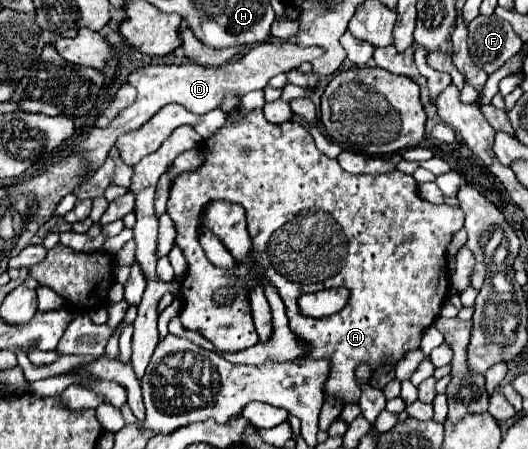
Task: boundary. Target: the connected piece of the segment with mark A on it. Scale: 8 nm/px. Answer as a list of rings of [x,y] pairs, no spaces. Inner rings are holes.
[[[252,110],[248,114],[240,114],[236,118],[226,118],[226,124],[224,128],[220,128],[220,132],[214,132],[208,140],[202,140],[202,154],[204,154],[204,162],[200,164],[200,168],[196,168],[196,172],[182,172],[180,176],[176,176],[176,180],[172,182],[172,188],[170,188],[170,198],[168,198],[168,216],[172,218],[174,222],[174,228],[176,228],[176,246],[182,248],[184,256],[186,256],[186,262],[188,262],[188,272],[182,280],[182,286],[180,286],[180,296],[182,296],[182,312],[180,312],[180,318],[182,318],[182,324],[184,328],[188,330],[194,330],[194,332],[200,332],[204,338],[208,338],[218,350],[224,350],[224,352],[240,352],[240,350],[246,350],[248,346],[254,346],[258,342],[258,334],[254,330],[254,322],[252,322],[252,314],[250,314],[250,290],[254,284],[258,284],[258,274],[262,280],[266,280],[268,284],[276,286],[280,298],[284,300],[284,306],[286,306],[286,316],[288,316],[288,322],[290,322],[290,330],[302,338],[304,342],[308,342],[310,346],[310,354],[312,358],[330,358],[332,362],[332,370],[330,370],[330,376],[324,384],[324,392],[326,394],[332,394],[332,396],[338,396],[342,398],[346,404],[348,402],[358,402],[360,398],[360,386],[356,384],[356,376],[354,376],[354,370],[360,362],[368,362],[370,368],[376,368],[380,362],[384,362],[386,358],[392,358],[394,362],[398,358],[402,358],[408,350],[414,350],[420,346],[420,338],[422,338],[422,332],[440,316],[440,310],[442,310],[442,302],[448,294],[448,274],[446,274],[446,248],[454,236],[454,232],[458,232],[464,224],[464,212],[458,208],[458,206],[448,206],[448,204],[430,204],[426,200],[422,200],[418,196],[418,186],[416,186],[416,180],[410,176],[410,174],[404,174],[400,170],[394,170],[394,172],[388,172],[388,174],[376,174],[376,176],[370,176],[370,174],[362,174],[362,176],[356,176],[356,174],[348,174],[346,170],[340,168],[338,160],[334,158],[328,158],[326,154],[320,154],[320,150],[316,148],[314,144],[314,138],[312,134],[308,132],[308,128],[304,128],[302,124],[296,124],[296,122],[284,122],[284,124],[270,124],[262,110]],[[212,200],[230,200],[240,204],[245,208],[247,213],[247,229],[250,234],[250,240],[252,240],[252,252],[250,256],[258,256],[260,258],[260,264],[246,264],[246,262],[238,262],[236,268],[232,270],[226,270],[226,268],[216,268],[204,254],[202,246],[198,244],[198,228],[200,228],[200,218],[202,218],[202,212],[204,212],[204,206]],[[274,266],[294,266],[294,282],[290,282],[286,276],[278,274],[274,270]],[[338,286],[344,286],[350,290],[350,304],[346,304],[338,314],[332,314],[332,316],[324,316],[324,318],[306,318],[302,316],[300,308],[298,308],[298,298],[310,290],[328,290],[328,288],[338,288]]]

